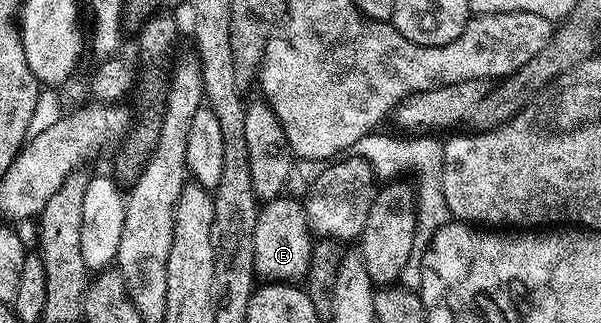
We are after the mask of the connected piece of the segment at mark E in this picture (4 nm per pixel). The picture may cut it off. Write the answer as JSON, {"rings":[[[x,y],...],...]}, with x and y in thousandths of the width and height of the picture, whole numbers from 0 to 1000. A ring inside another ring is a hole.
{"rings":[[[469,601],[458,619],[449,619],[428,659],[424,687],[424,836],[428,854],[448,873],[494,873],[512,858],[514,814],[521,783],[522,734],[507,684],[507,650],[499,616],[479,619],[479,604]]]}

